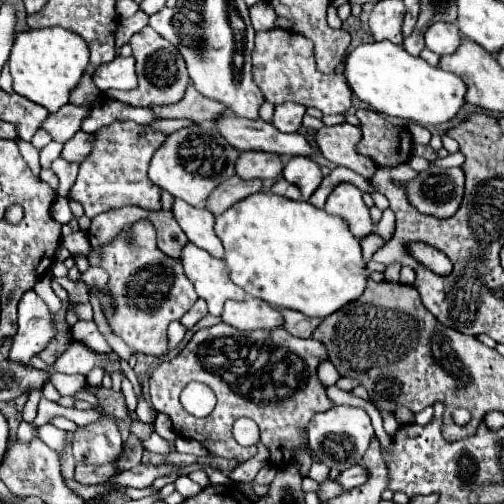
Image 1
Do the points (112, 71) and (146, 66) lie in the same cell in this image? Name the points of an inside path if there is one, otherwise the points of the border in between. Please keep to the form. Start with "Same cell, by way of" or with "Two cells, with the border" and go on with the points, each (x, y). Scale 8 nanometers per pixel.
Two cells, with the border (104, 93), (106, 91), (131, 91), (137, 89), (138, 76), (136, 73), (136, 62), (135, 59), (132, 57)

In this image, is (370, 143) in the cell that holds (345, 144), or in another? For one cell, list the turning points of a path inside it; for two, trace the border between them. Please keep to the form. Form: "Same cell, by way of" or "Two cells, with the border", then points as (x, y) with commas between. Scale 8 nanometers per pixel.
Two cells, with the border (360, 127), (362, 138), (357, 144), (358, 155), (370, 158), (370, 161), (378, 167)

